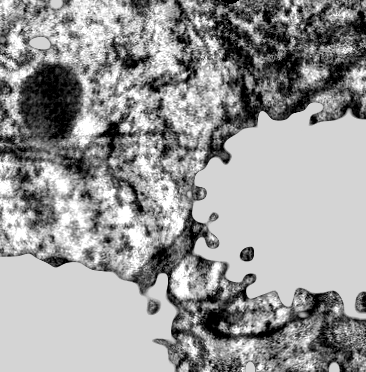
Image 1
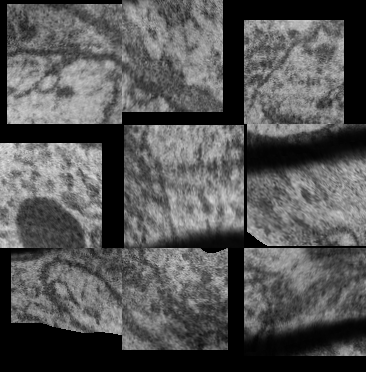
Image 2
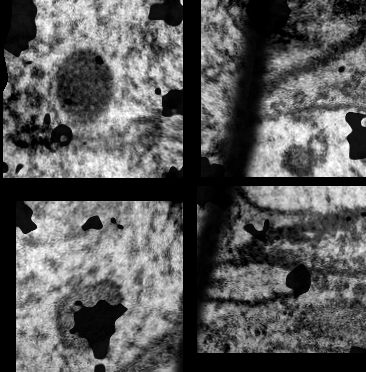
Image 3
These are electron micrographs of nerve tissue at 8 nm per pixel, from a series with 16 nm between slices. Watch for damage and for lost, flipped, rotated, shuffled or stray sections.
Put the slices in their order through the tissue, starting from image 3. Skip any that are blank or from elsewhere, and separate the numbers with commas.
3, 1, 2

